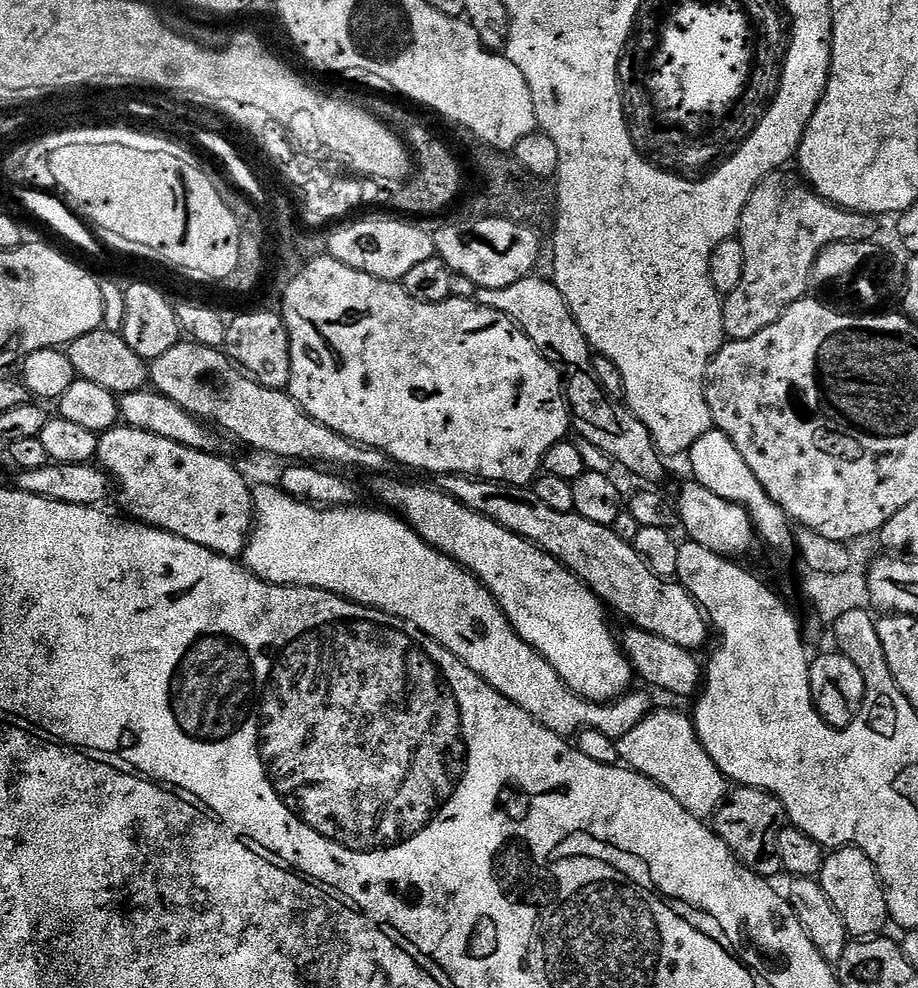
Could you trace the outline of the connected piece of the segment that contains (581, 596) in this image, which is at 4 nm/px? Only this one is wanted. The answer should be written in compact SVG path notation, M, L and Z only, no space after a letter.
M388 478L373 479L376 481L372 484L373 490L380 495L380 500L384 503L381 505L391 509L408 527L415 530L430 548L436 549L439 555L449 556L475 577L479 587L500 607L503 619L508 621L508 627L513 628L530 647L544 655L546 662L554 666L558 678L566 682L574 695L593 702L611 702L629 691L628 683L634 680L634 673L628 657L618 643L618 636L612 633L611 626L604 621L606 605L575 574L563 564L559 564L550 553L506 530L498 522L470 510L453 496L441 492L439 487L427 488L424 484L403 484L400 480L384 479Z

